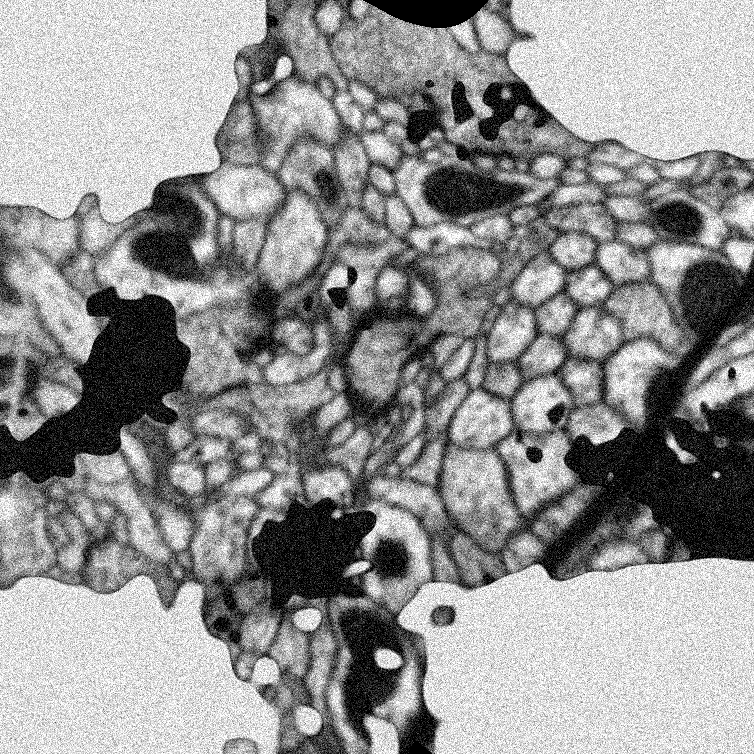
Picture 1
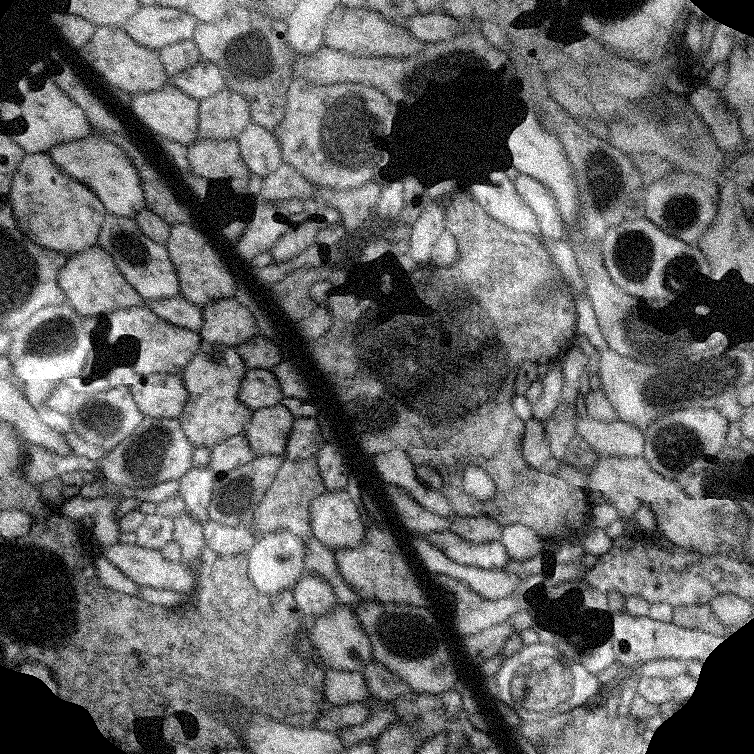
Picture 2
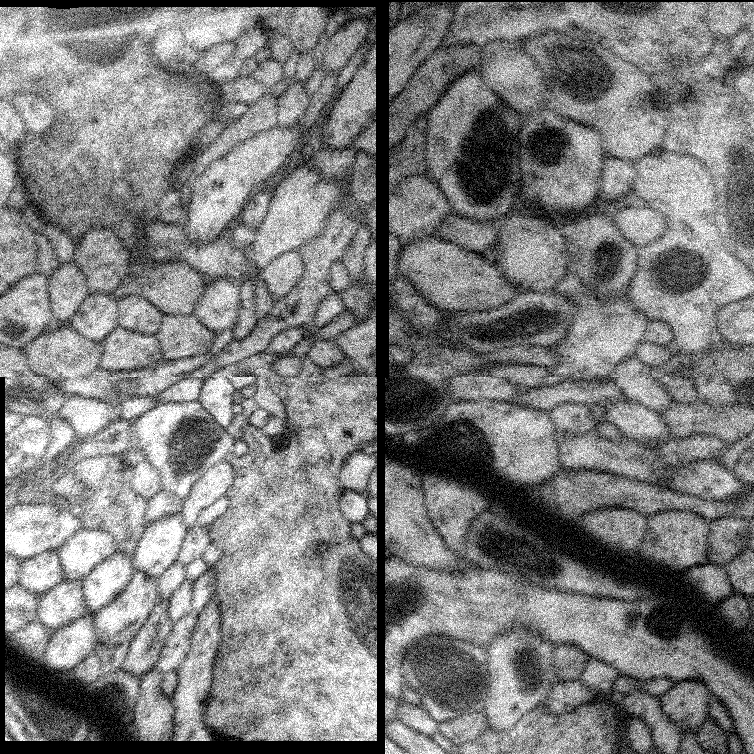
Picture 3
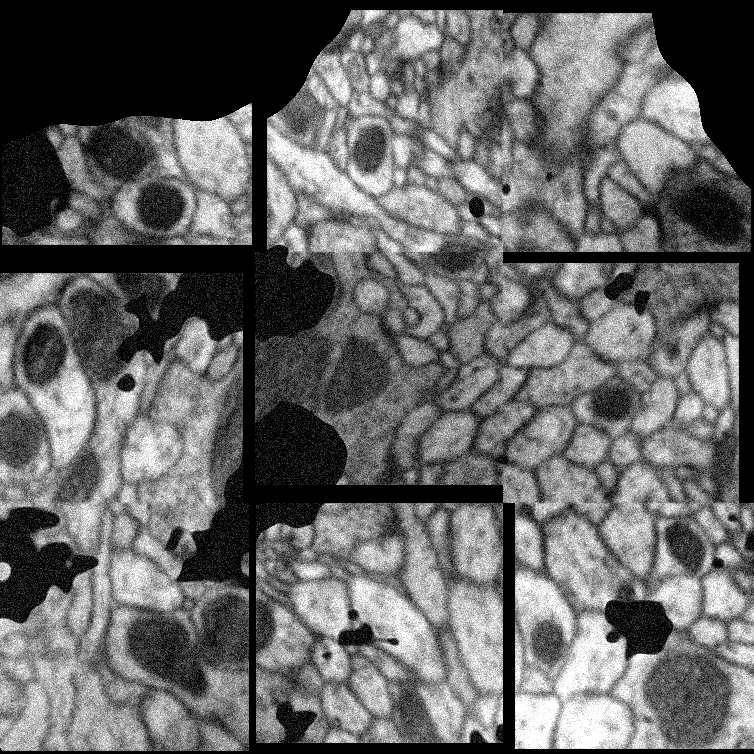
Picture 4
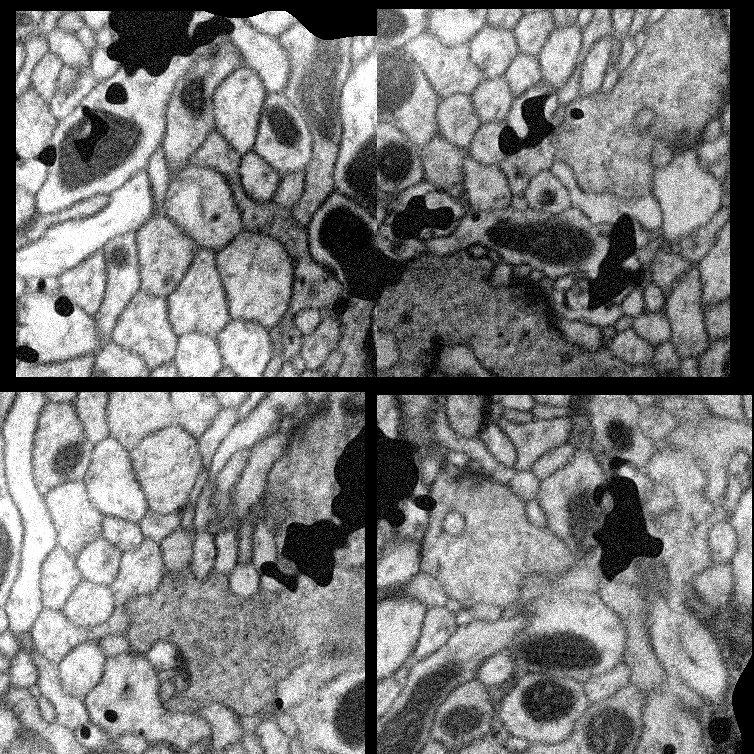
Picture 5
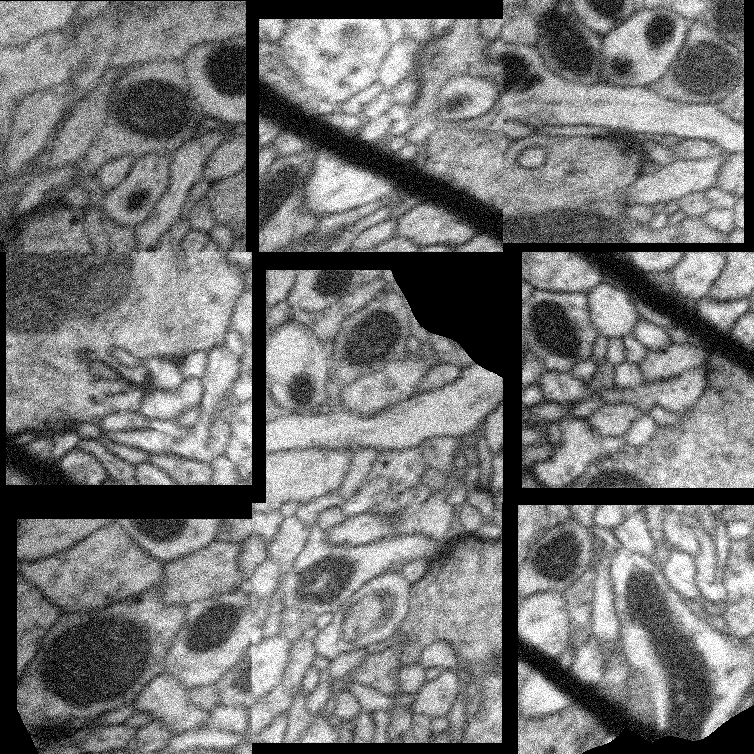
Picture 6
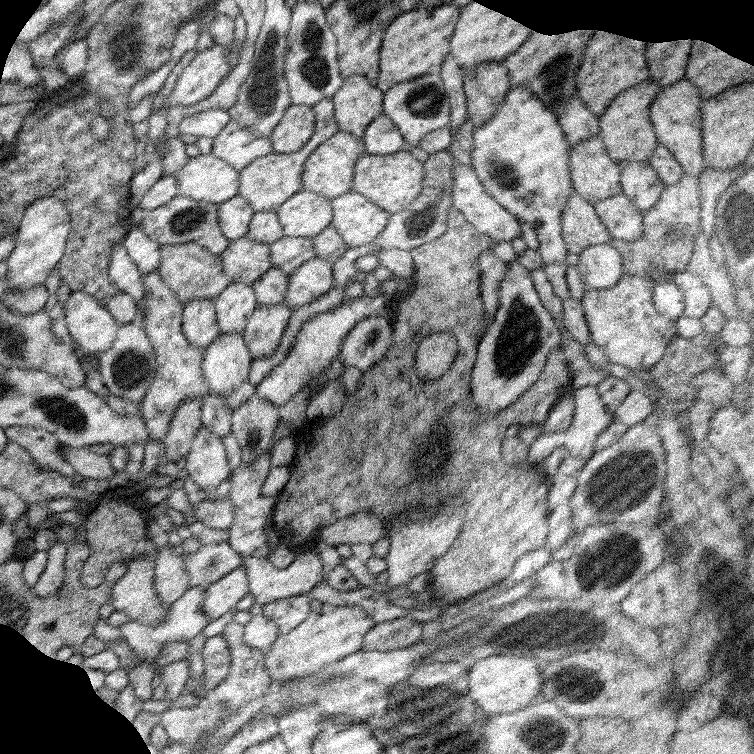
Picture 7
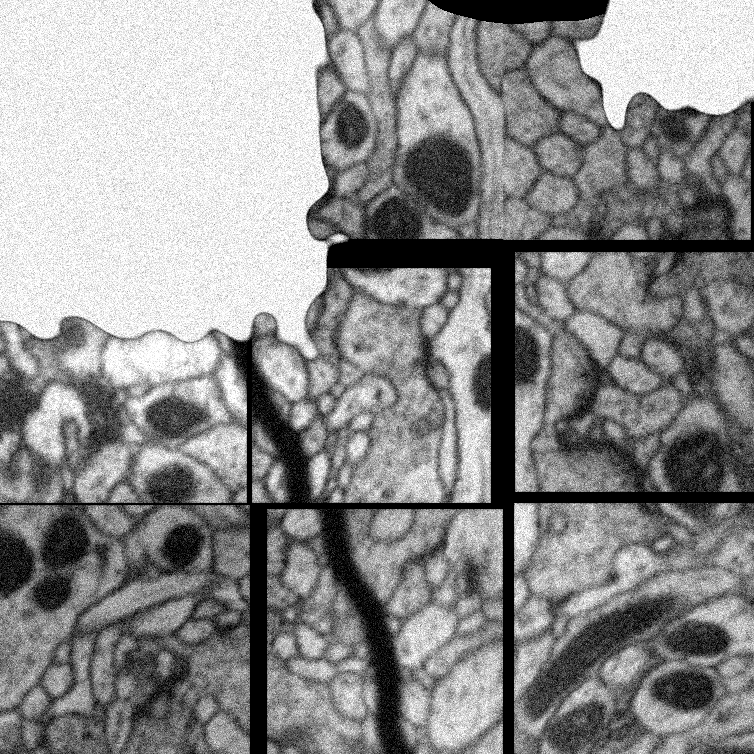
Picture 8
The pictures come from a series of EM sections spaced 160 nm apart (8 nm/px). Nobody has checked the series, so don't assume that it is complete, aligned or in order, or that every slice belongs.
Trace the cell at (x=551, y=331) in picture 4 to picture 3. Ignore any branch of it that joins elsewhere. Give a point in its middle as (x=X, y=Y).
(x=68, y=646)

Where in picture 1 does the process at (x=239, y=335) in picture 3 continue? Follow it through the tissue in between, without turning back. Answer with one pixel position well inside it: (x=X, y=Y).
(x=253, y=481)

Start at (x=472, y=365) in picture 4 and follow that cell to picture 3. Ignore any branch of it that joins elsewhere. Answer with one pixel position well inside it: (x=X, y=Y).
(x=83, y=551)

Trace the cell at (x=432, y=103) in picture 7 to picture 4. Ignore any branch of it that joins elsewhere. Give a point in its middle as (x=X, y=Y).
(x=546, y=624)

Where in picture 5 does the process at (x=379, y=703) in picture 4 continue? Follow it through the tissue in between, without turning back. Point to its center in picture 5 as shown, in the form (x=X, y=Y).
(x=55, y=635)

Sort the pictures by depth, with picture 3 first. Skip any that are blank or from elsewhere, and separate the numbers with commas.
3, 1, 5, 8, 7, 6, 2, 4

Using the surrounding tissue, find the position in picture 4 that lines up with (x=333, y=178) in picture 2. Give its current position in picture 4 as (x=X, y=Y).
(x=274, y=603)

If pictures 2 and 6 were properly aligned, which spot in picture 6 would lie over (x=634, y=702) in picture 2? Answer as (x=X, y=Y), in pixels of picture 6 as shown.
(x=460, y=542)

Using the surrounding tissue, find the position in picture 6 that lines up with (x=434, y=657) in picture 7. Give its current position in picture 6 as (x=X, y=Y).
(x=676, y=114)

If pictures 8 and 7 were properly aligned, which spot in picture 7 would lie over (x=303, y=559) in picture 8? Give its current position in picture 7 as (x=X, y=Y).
(x=207, y=424)

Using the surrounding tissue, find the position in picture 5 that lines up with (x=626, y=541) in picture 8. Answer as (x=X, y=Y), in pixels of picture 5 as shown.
(x=519, y=553)

